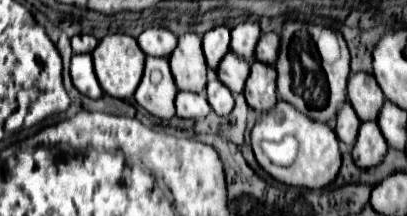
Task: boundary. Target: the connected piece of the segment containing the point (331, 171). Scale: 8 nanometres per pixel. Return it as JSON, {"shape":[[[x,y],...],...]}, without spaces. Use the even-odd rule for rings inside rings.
{"shape":[[[278,102],[268,114],[262,116],[260,124],[254,126],[252,130],[252,148],[256,154],[258,164],[278,182],[288,184],[288,186],[298,186],[298,188],[310,188],[310,190],[320,190],[328,186],[330,182],[336,180],[342,158],[340,158],[340,148],[338,148],[338,138],[334,130],[328,124],[314,124],[308,116],[302,116],[296,108],[290,108],[286,102]],[[292,134],[298,140],[298,156],[290,166],[276,166],[268,160],[268,156],[260,150],[262,140],[282,140],[282,136]]]}

